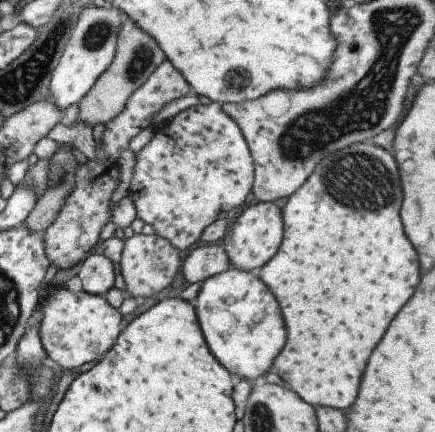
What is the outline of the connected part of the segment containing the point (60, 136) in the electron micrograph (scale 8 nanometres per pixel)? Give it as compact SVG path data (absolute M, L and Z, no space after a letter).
M57 123L52 129L49 129L45 137L75 147L87 159L95 159L91 127L87 127L83 123L74 123L69 127Z

